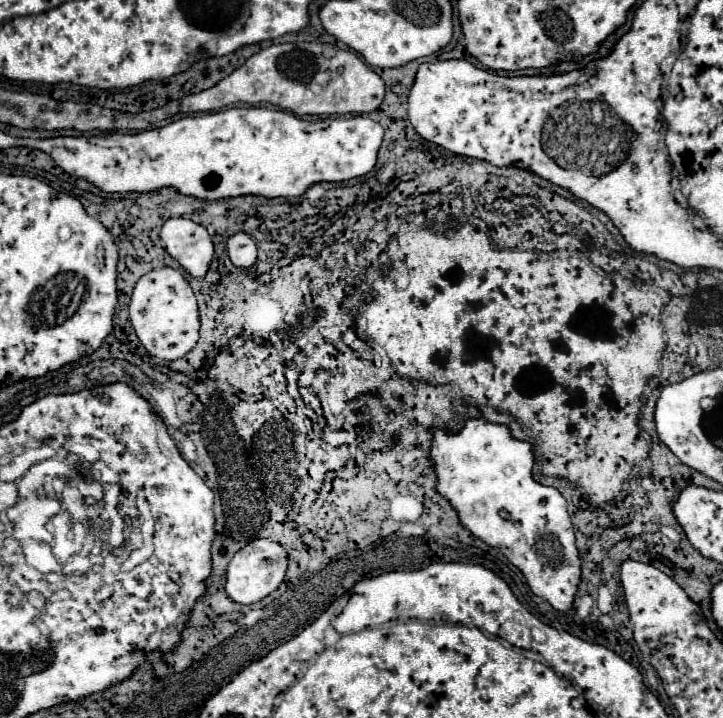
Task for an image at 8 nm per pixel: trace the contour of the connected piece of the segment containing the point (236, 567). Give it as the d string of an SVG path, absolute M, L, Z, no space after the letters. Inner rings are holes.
M266 538L252 540L248 546L244 546L242 550L236 552L236 556L232 558L232 562L228 566L226 592L238 604L258 602L258 600L266 598L268 594L272 594L274 590L278 590L278 586L284 582L286 568L288 568L288 554L282 548L282 544L266 540Z

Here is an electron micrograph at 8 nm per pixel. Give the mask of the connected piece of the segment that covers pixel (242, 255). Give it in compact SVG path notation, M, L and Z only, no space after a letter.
M236 232L228 238L228 254L238 268L250 268L256 260L256 244L246 232Z

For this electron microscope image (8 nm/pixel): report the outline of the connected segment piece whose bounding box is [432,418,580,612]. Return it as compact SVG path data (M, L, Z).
M484 418L468 420L458 434L434 430L432 462L438 476L436 490L458 510L460 524L488 546L498 548L516 568L522 570L530 590L552 604L556 610L566 612L572 608L580 584L580 556L574 544L574 530L568 514L568 504L556 488L542 486L532 480L534 456L528 442L514 440L508 426L486 422Z

